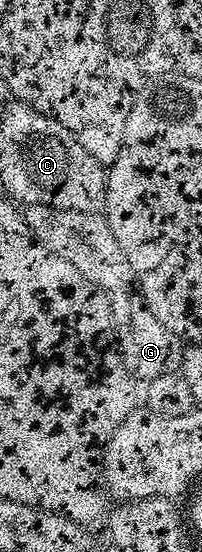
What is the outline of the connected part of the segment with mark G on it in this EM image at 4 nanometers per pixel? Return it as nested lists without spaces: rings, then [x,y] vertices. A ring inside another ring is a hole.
[[[27,205],[24,209],[24,216],[28,231],[39,245],[43,245],[50,253],[60,255],[60,259],[68,259],[68,263],[72,263],[72,267],[76,267],[76,271],[83,273],[96,288],[103,291],[115,289],[115,293],[109,294],[110,313],[114,317],[112,333],[116,338],[116,348],[118,354],[122,356],[124,367],[135,382],[145,383],[157,379],[159,375],[168,375],[181,370],[184,348],[182,338],[177,337],[172,331],[168,331],[168,327],[164,327],[164,323],[160,323],[160,319],[156,319],[156,315],[152,315],[152,311],[148,311],[141,292],[136,291],[139,283],[138,276],[132,271],[132,263],[128,263],[124,251],[120,251],[120,243],[116,243],[116,239],[112,235],[112,227],[108,227],[108,219],[102,213],[64,211],[47,205]]]

